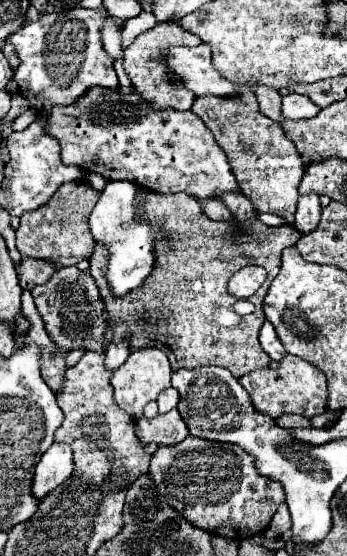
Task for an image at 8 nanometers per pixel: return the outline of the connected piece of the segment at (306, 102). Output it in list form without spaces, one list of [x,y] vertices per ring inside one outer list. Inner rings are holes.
[[[290,92],[286,96],[282,96],[282,118],[284,120],[300,120],[300,118],[312,118],[314,114],[318,114],[318,106],[314,102],[310,102],[310,98]]]

